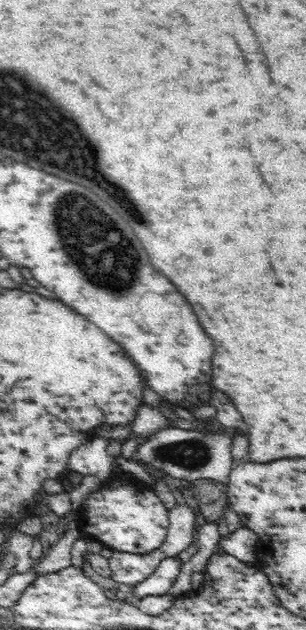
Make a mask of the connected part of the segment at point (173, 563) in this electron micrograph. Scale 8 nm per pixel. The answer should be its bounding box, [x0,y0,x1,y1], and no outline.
[133,556,180,599]

